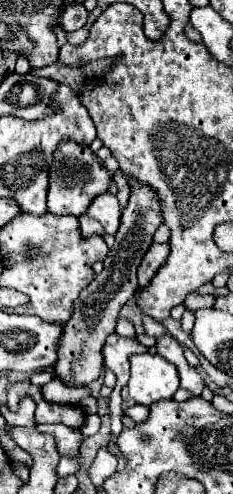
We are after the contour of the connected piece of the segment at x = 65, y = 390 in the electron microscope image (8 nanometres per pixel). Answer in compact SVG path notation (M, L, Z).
M50 381L46 385L42 385L42 397L50 403L60 403L60 405L76 405L76 401L80 401L82 397L90 395L88 389L76 389L76 387L66 387L64 383L58 381Z

